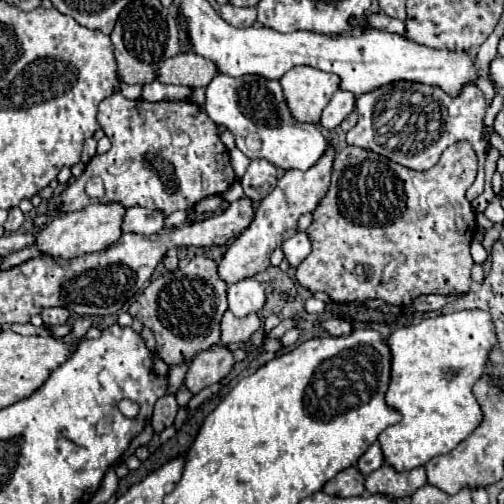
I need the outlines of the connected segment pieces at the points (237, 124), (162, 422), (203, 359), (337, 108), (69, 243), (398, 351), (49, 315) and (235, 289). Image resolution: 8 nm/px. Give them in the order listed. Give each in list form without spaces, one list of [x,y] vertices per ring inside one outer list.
[[[219,73],[207,85],[205,93],[205,113],[213,123],[227,127],[235,135],[237,149],[243,151],[249,159],[267,159],[271,165],[281,169],[307,171],[327,151],[329,139],[319,127],[291,119],[279,81],[269,81],[259,75],[231,77]]]
[[[165,395],[161,397],[157,403],[155,403],[155,409],[153,409],[153,431],[155,433],[161,433],[165,427],[173,425],[175,421],[175,415],[177,415],[177,401],[175,401],[175,395]]]
[[[213,345],[207,351],[201,351],[189,365],[185,375],[185,387],[191,395],[197,395],[203,387],[209,387],[227,377],[233,369],[233,355],[221,345]]]
[[[335,91],[329,105],[323,109],[321,127],[325,127],[325,129],[337,127],[353,109],[355,109],[355,97],[347,91]]]
[[[93,203],[81,211],[59,213],[45,229],[37,233],[37,247],[45,255],[53,255],[61,259],[73,259],[85,253],[103,251],[121,237],[121,225],[123,225],[125,211],[127,209],[119,203]]]
[[[479,309],[457,311],[451,315],[423,319],[419,325],[401,327],[387,337],[387,345],[391,349],[391,381],[385,401],[391,409],[401,413],[401,421],[393,427],[387,427],[379,435],[379,443],[383,445],[385,463],[397,473],[405,473],[425,465],[437,455],[453,451],[483,421],[481,407],[471,389],[485,371],[489,349],[495,345],[495,331],[489,313]]]
[[[49,307],[49,309],[43,309],[41,317],[43,317],[45,327],[51,327],[51,325],[65,323],[69,319],[69,311],[63,309],[63,307]]]
[[[247,277],[243,281],[237,281],[235,285],[229,285],[227,299],[229,309],[235,313],[235,317],[245,317],[247,313],[263,309],[265,285],[259,283],[255,277]]]

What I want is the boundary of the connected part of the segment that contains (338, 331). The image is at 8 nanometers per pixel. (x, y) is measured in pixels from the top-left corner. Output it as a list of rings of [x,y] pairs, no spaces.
[[[331,317],[327,321],[323,321],[323,329],[333,335],[333,337],[341,337],[341,335],[349,335],[351,333],[351,323],[345,321],[345,319],[337,319],[337,317]]]

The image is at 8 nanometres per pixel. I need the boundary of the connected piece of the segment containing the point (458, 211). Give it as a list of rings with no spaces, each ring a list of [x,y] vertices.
[[[469,141],[447,147],[439,163],[429,171],[411,171],[383,155],[347,145],[335,155],[329,191],[313,211],[313,223],[307,229],[313,249],[295,269],[297,283],[311,293],[327,293],[335,303],[355,307],[371,299],[405,307],[429,293],[467,293],[473,267],[469,241],[475,237],[477,221],[465,193],[475,177],[477,157]]]

